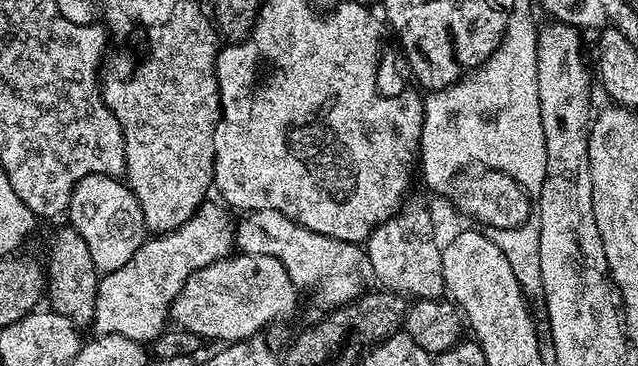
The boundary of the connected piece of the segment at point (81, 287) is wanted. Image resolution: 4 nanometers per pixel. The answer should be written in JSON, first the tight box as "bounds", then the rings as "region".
{"bounds":[44,224,100,327],"region":[[[63,224],[51,236],[50,251],[46,254],[46,262],[44,261],[44,273],[48,279],[46,294],[48,302],[50,298],[49,309],[55,314],[64,316],[69,322],[74,323],[75,327],[89,327],[94,320],[100,271],[93,263],[82,236],[71,225]]]}

